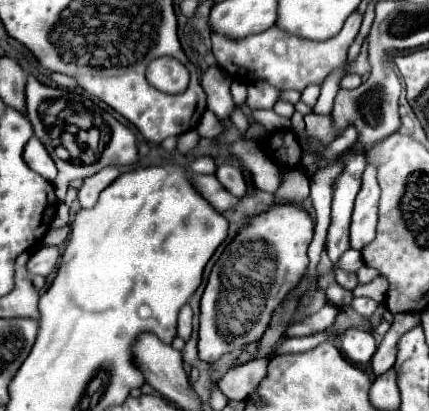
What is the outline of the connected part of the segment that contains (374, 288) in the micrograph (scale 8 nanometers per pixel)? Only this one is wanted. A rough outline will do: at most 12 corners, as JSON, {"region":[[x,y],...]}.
{"region":[[378,276],[370,284],[358,284],[354,296],[384,302],[388,282]]}

